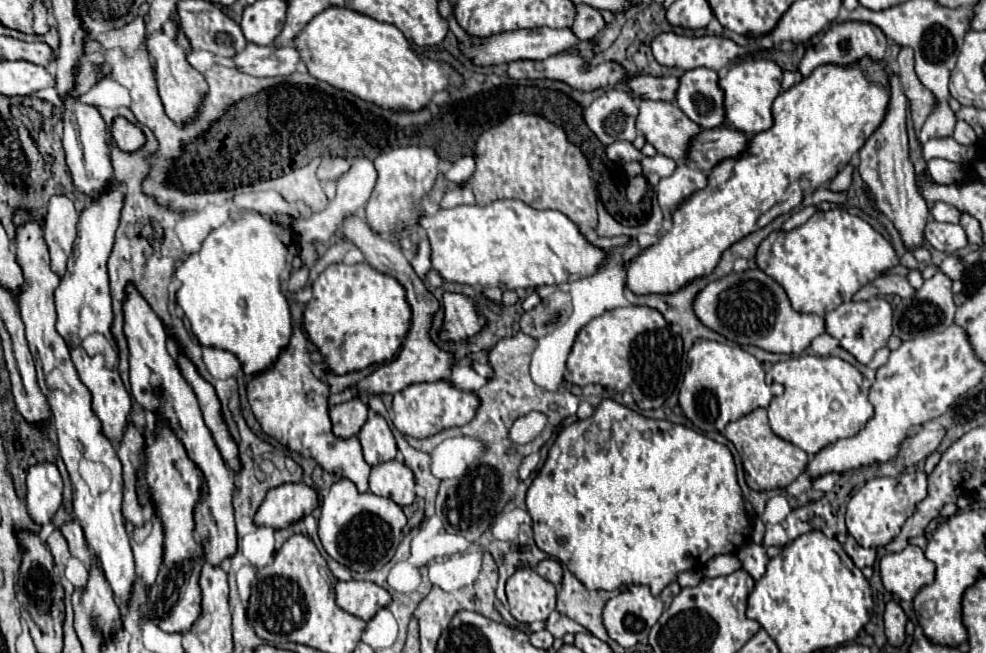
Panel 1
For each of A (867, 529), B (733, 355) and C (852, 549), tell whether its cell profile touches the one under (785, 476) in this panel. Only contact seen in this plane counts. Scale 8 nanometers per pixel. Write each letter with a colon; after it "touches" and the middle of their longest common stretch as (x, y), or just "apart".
A: apart
B: touches (742, 416)
C: apart

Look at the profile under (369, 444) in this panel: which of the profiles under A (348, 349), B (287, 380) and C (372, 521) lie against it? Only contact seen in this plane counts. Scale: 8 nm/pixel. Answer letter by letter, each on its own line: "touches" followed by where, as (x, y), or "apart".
A: apart
B: touches (362, 452)
C: apart

